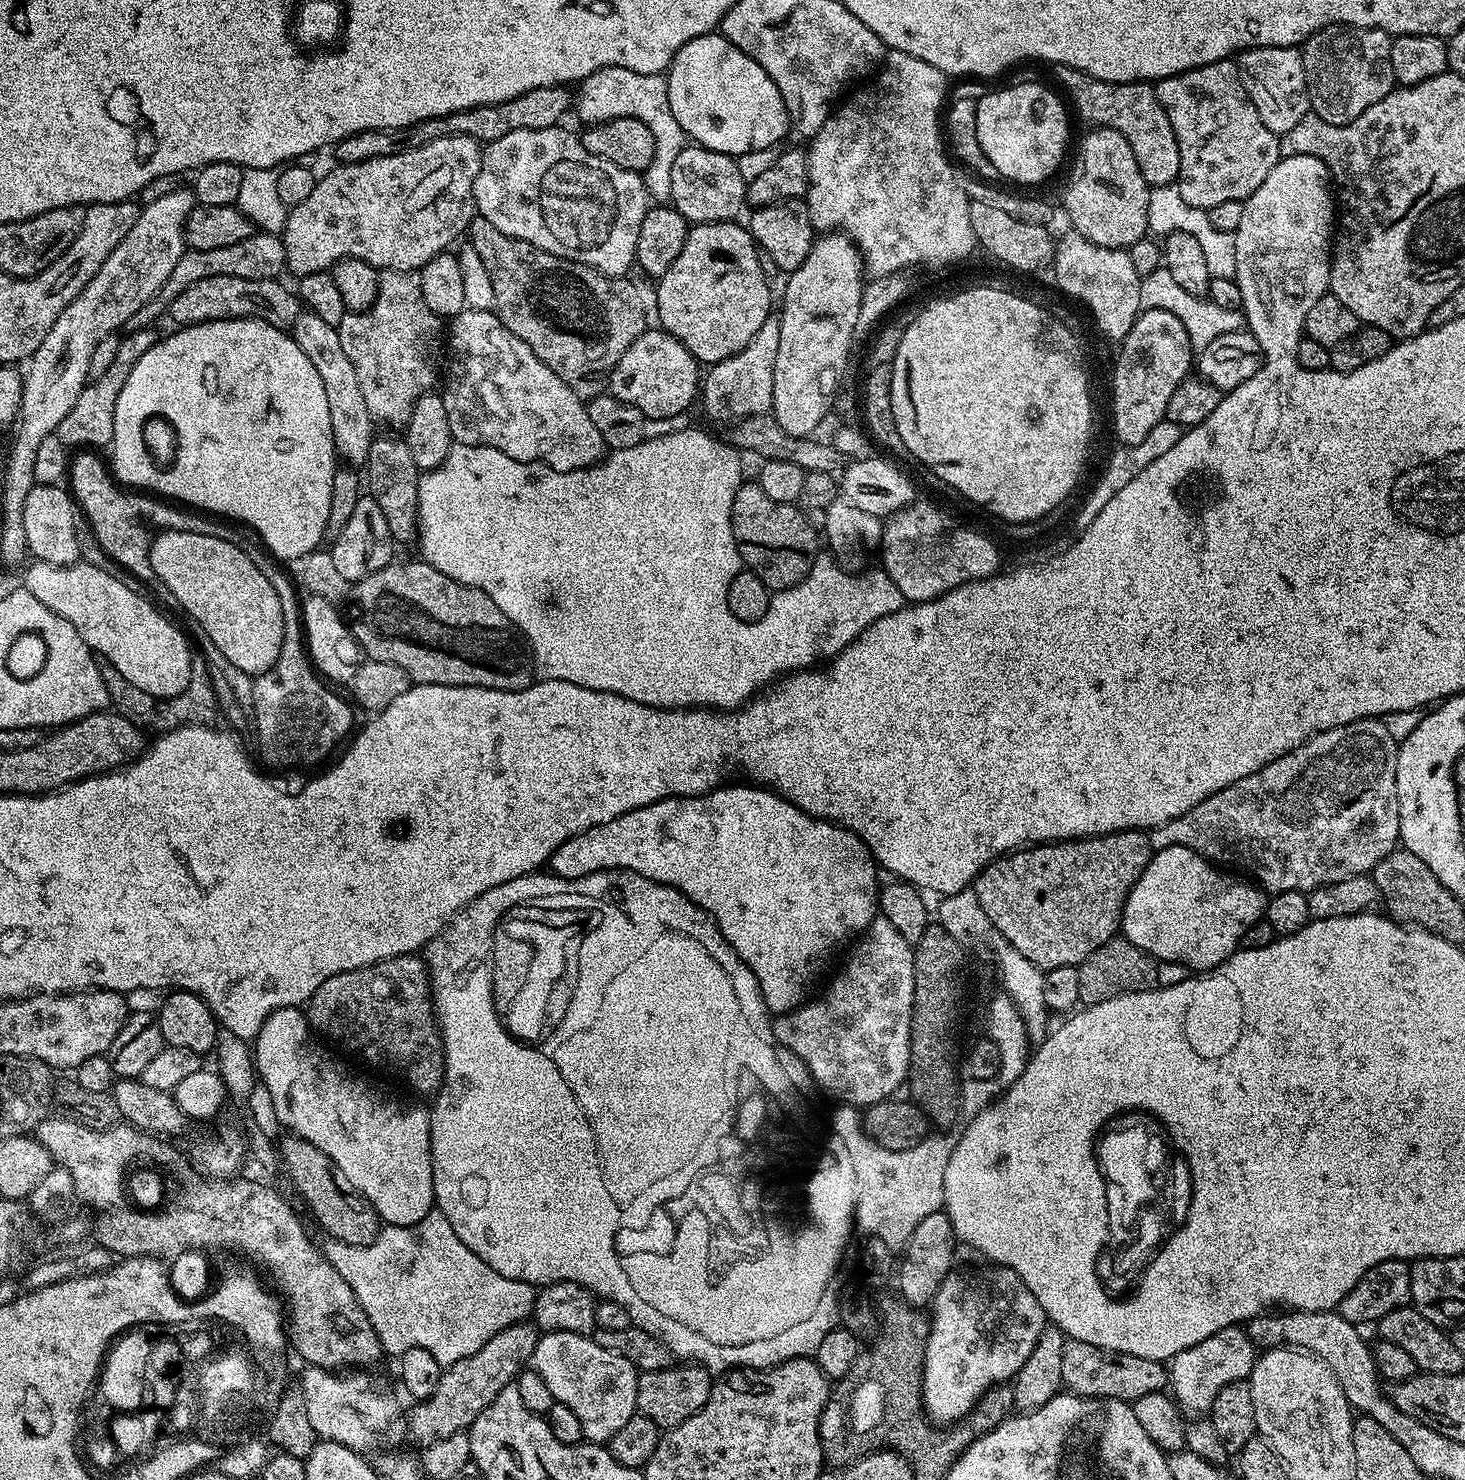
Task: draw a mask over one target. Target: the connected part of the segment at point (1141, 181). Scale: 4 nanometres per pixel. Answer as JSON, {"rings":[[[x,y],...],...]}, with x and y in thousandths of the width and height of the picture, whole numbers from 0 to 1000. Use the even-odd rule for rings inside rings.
{"rings":[[[746,86],[740,92],[737,97],[737,109],[732,114],[729,119],[729,128],[726,130],[726,141],[729,143],[731,153],[744,164],[756,168],[772,168],[774,164],[782,161],[784,157],[784,130],[785,126],[777,115],[777,107],[771,101],[771,96],[763,91],[763,88]]]}

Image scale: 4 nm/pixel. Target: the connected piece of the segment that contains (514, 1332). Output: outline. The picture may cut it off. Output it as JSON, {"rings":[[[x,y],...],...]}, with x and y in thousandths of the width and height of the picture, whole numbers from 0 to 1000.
{"rings":[[[356,893],[351,896],[345,896],[326,915],[321,915],[321,918],[315,918],[313,920],[305,922],[304,926],[299,934],[299,939],[292,945],[286,947],[284,952],[278,957],[278,970],[287,979],[293,978],[296,974],[302,974],[302,972],[307,972],[307,969],[319,968],[324,958],[340,945],[340,939],[350,934],[355,929],[359,920],[362,920],[367,907],[370,901],[365,894]]]}

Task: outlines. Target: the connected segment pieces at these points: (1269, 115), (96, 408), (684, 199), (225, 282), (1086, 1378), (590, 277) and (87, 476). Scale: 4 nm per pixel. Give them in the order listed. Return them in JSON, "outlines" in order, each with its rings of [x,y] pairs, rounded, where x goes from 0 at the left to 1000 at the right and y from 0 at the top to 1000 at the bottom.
{"outlines":[[[[887,32],[851,32],[846,36],[845,43],[848,58],[853,69],[856,69],[856,74],[859,74],[859,80],[864,82],[868,89],[875,91],[882,87],[885,82],[889,82],[890,78],[894,78],[893,53],[890,36]]],[[[106,221],[98,222],[94,224],[88,224],[84,228],[81,234],[81,239],[76,247],[70,252],[70,255],[59,259],[56,266],[48,275],[48,280],[40,286],[38,294],[44,302],[68,304],[70,301],[76,301],[78,296],[78,274],[81,274],[81,266],[83,266],[83,261],[86,261],[86,255],[89,255],[89,250],[91,250],[94,242],[104,236],[108,229]]],[[[468,99],[460,109],[459,116],[455,120],[458,140],[469,147],[470,152],[493,151],[500,150],[509,141],[508,128],[509,123],[500,106],[477,99]]],[[[149,186],[149,188],[138,188],[138,191],[132,191],[119,204],[116,204],[113,214],[117,216],[120,220],[128,220],[130,219],[137,219],[138,218],[146,218],[147,216],[178,216],[188,222],[199,222],[199,218],[205,214],[206,206],[201,197],[195,195],[191,193],[190,189],[174,189],[173,188],[157,188]]],[[[727,905],[725,912],[725,936],[732,943],[745,943],[747,946],[774,947],[780,945],[780,942],[793,941],[798,937],[799,927],[791,919],[777,918],[774,915],[766,915],[760,912],[755,912],[749,909],[744,909],[744,907],[736,907]]],[[[327,145],[323,146],[322,151],[318,155],[321,167],[326,169],[326,174],[332,177],[332,183],[334,185],[334,191],[337,191],[337,204],[339,215],[392,266],[397,269],[410,267],[416,261],[419,247],[422,247],[422,242],[427,239],[427,236],[443,221],[442,214],[440,211],[440,203],[437,197],[431,192],[431,189],[425,186],[412,186],[408,181],[400,180],[397,177],[387,176],[383,173],[375,172],[362,164],[356,164],[354,161],[348,161],[332,150]]],[[[60,304],[55,305],[54,307],[55,308],[53,311],[51,309],[48,314],[48,325],[49,324],[48,332],[57,351],[58,349],[61,355],[63,356],[63,364],[68,367],[69,372],[75,378],[90,386],[93,390],[104,393],[106,389],[102,380],[102,372],[106,360],[113,357],[124,358],[125,359],[141,359],[146,363],[150,363],[153,366],[157,366],[158,368],[161,368],[169,374],[173,380],[173,382],[175,382],[182,391],[184,391],[184,396],[187,396],[187,399],[190,399],[192,407],[194,430],[197,432],[198,439],[201,439],[201,436],[203,436],[202,422],[206,418],[206,405],[205,403],[202,403],[203,395],[201,394],[199,395],[197,393],[196,388],[191,384],[193,383],[175,366],[171,366],[165,360],[153,355],[155,353],[152,352],[113,340],[93,331],[88,331],[80,326],[74,314],[72,311],[70,314],[66,309],[68,307]]]]}

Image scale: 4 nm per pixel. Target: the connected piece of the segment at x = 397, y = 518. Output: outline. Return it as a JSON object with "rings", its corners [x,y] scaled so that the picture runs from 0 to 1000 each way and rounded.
{"rings":[[[257,294],[253,301],[250,318],[251,334],[261,342],[261,347],[263,347],[263,355],[266,355],[268,366],[271,368],[278,368],[281,365],[282,367],[285,364],[287,353],[285,328],[288,317],[283,312],[278,297]]]}

